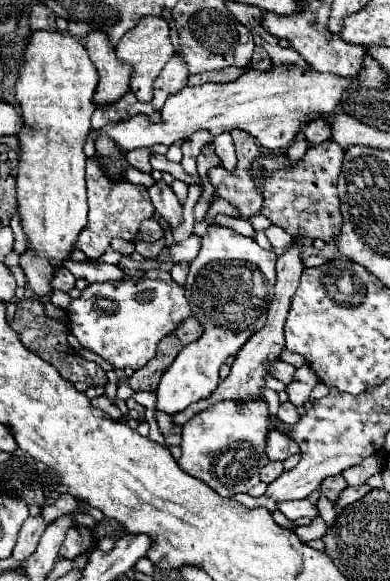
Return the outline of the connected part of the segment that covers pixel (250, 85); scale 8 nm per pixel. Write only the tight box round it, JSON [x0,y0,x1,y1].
[95,65,351,153]

